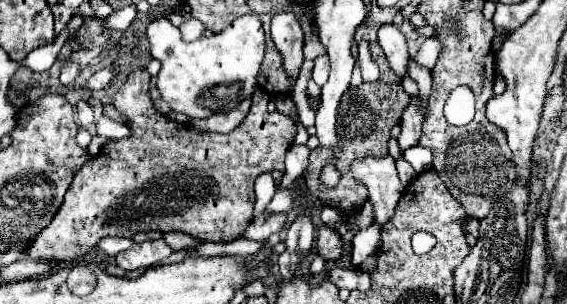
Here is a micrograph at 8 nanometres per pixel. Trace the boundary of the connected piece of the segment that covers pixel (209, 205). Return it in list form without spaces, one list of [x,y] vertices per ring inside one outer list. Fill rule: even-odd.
[[[134,70],[128,74],[124,86],[114,94],[112,104],[128,118],[132,130],[130,138],[110,140],[100,154],[80,168],[70,184],[62,206],[58,208],[46,230],[30,242],[26,258],[54,262],[54,264],[78,264],[86,254],[92,254],[98,242],[106,236],[132,238],[138,232],[184,232],[206,242],[232,242],[244,234],[252,220],[254,208],[254,180],[272,170],[284,170],[284,154],[294,142],[296,126],[290,116],[280,112],[268,112],[270,94],[256,90],[252,94],[252,106],[242,124],[228,134],[200,134],[186,124],[168,120],[154,110],[150,94],[150,74],[146,70]]]

